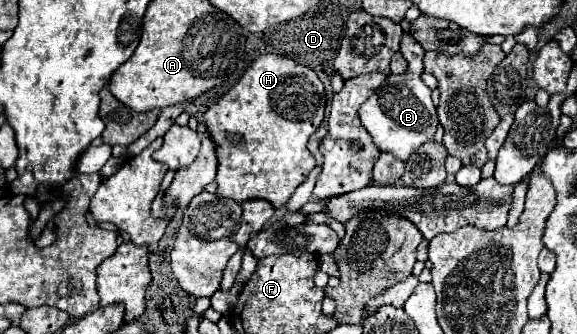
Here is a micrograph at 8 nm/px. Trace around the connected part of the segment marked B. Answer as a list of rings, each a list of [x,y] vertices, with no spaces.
[[[404,31],[404,35],[402,35],[400,53],[408,61],[410,71],[406,71],[400,77],[388,77],[382,87],[384,91],[376,91],[360,107],[360,119],[380,151],[392,153],[400,161],[408,161],[408,157],[416,149],[420,149],[428,139],[434,137],[434,133],[438,129],[438,115],[436,115],[436,105],[432,103],[432,97],[430,97],[430,89],[420,79],[420,73],[424,71],[424,67],[422,67],[424,49],[410,31]]]

